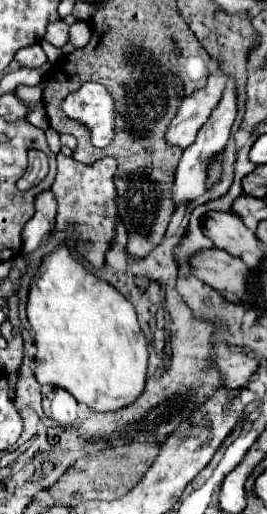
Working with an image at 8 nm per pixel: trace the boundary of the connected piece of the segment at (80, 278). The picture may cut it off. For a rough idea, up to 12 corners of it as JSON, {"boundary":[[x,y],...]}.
{"boundary":[[66,245],[28,295],[36,379],[96,413],[144,393],[134,307]]}

